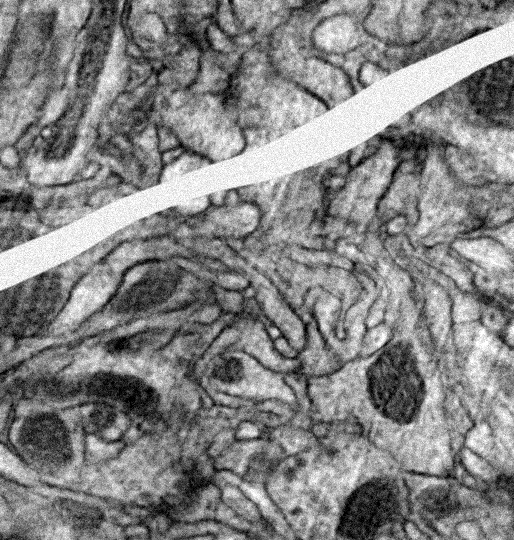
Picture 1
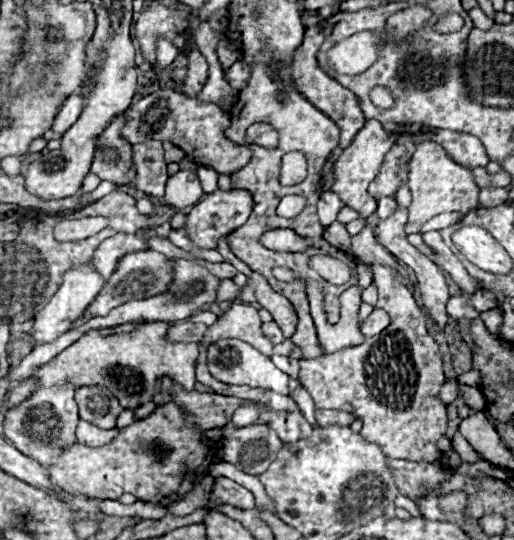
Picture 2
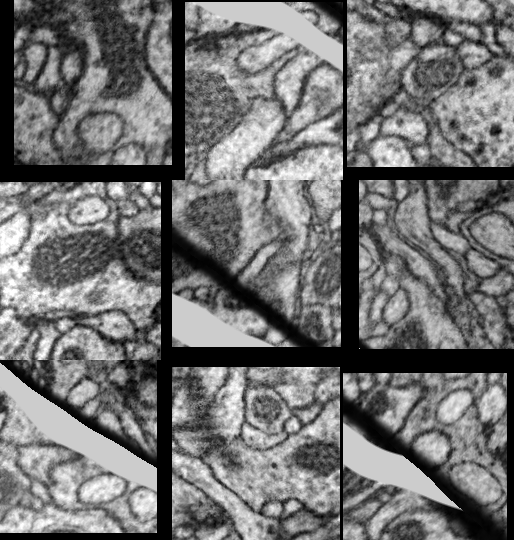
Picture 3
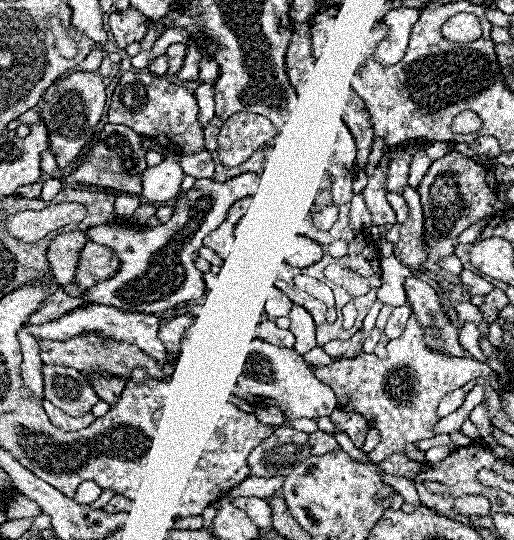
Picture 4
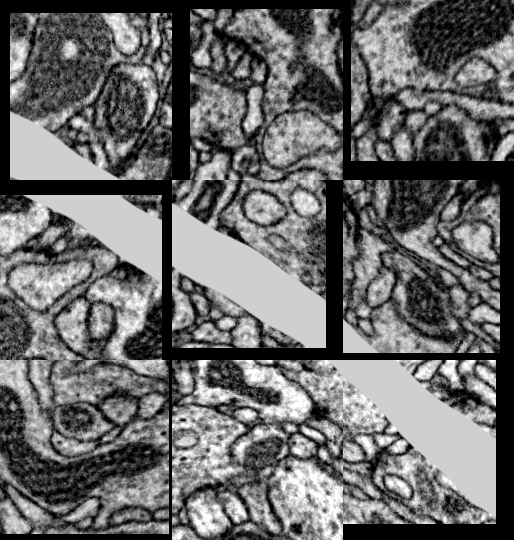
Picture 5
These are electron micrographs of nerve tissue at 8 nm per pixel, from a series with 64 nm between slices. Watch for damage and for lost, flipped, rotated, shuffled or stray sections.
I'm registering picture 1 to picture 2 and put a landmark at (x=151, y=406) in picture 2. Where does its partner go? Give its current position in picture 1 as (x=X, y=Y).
(x=157, y=417)

